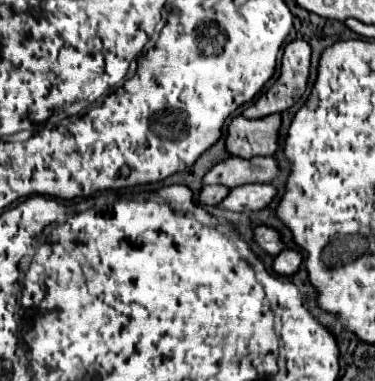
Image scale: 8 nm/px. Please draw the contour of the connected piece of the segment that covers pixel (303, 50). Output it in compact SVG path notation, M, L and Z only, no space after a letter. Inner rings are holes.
M292 40L282 54L278 78L242 112L246 118L264 118L288 110L304 92L310 74L310 46L306 40Z

